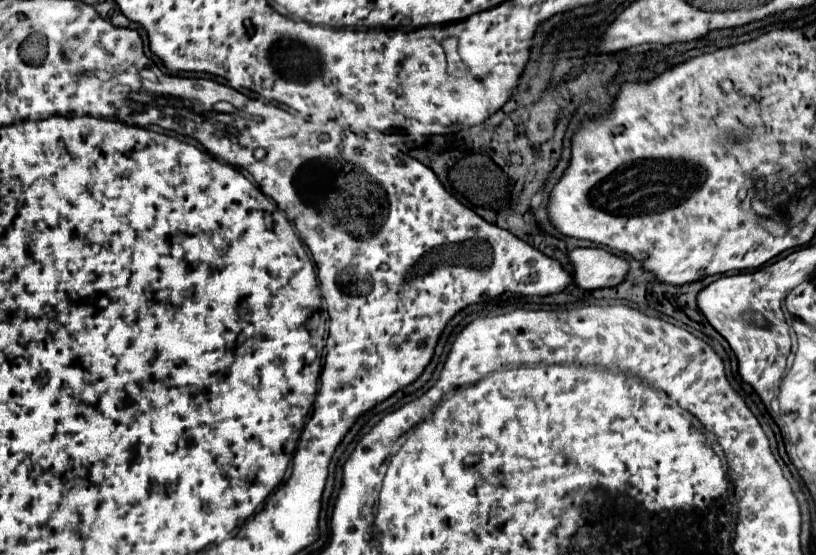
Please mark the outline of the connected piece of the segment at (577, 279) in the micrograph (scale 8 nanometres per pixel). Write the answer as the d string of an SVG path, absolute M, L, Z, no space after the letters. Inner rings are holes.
M602 248L568 250L568 260L574 268L574 284L584 290L616 286L624 280L628 262Z

